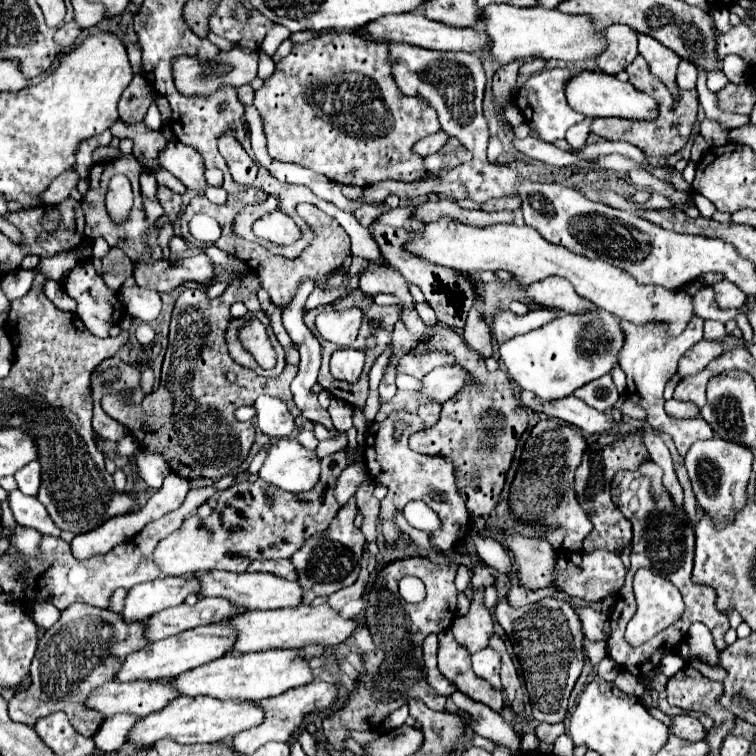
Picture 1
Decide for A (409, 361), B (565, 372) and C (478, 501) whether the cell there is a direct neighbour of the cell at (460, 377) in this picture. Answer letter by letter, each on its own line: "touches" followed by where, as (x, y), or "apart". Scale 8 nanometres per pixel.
A: touches (436, 367)
B: apart
C: touches (457, 392)

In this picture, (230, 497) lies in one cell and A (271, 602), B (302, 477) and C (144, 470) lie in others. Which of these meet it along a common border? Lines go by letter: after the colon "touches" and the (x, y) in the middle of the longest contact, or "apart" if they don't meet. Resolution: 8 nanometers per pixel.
A: touches (221, 570)
B: touches (292, 491)
C: apart

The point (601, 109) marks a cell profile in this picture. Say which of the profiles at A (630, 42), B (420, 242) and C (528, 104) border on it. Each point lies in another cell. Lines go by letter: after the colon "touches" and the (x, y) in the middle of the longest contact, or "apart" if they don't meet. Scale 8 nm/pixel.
A: touches (607, 73)
B: apart
C: touches (567, 98)

